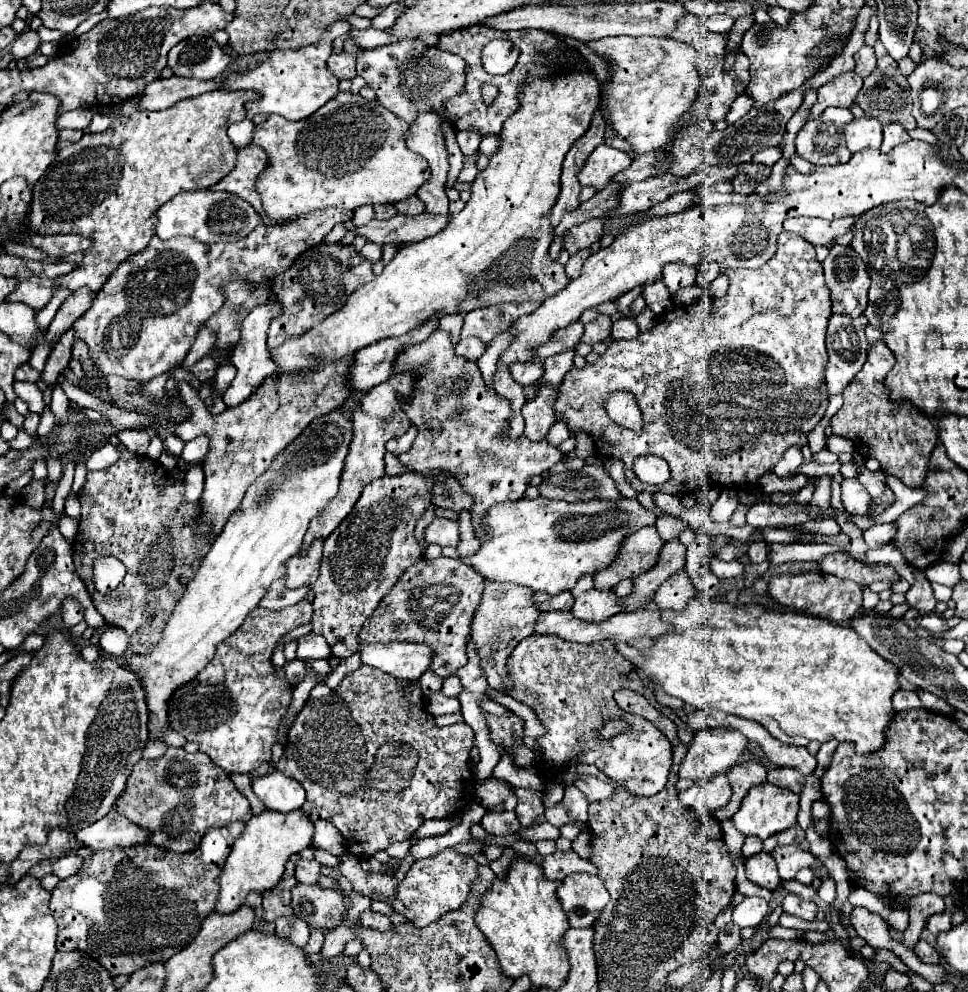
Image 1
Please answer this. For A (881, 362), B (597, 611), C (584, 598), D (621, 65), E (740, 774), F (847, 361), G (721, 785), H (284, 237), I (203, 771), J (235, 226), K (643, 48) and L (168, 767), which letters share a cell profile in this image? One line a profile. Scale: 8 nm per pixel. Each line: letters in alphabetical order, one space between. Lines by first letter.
A
B C
D K
E
F
G
H
I L
J

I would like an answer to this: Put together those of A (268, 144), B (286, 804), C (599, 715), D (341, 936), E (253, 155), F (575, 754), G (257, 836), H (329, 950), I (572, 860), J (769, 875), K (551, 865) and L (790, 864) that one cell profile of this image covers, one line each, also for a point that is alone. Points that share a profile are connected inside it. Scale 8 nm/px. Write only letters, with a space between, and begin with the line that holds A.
A
B
C F
D H
E
G
I K
J
L

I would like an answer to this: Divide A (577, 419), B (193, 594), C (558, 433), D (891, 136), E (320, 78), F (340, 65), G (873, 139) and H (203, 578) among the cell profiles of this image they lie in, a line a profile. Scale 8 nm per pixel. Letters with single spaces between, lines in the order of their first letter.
A
B H
C
D
E
F
G

